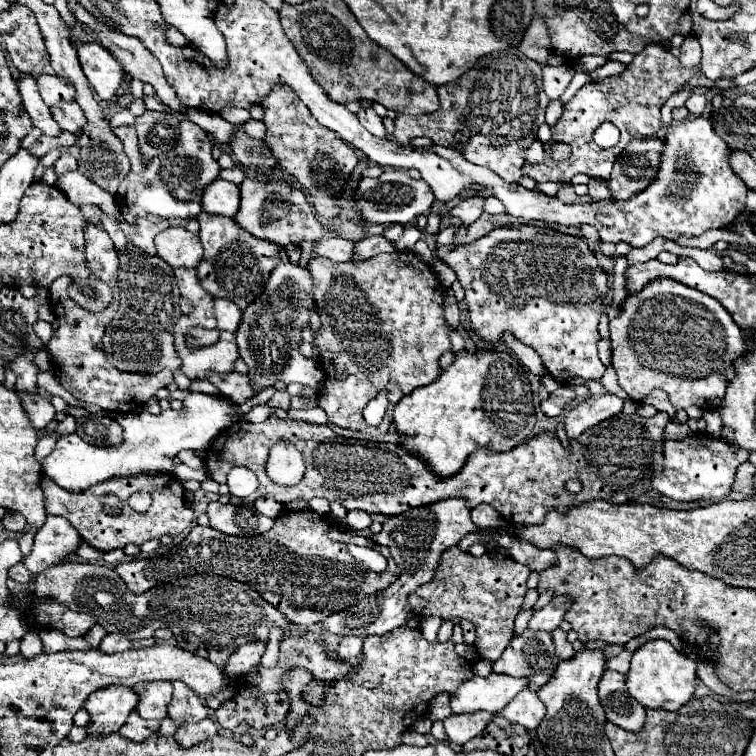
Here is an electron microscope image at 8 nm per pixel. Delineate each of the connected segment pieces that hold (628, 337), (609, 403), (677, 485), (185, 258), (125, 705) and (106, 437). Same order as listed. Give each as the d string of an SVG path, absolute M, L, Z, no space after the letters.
M654 278L638 294L630 294L618 316L610 320L610 342L612 342L612 366L618 376L620 388L634 400L644 400L652 390L660 388L668 394L674 410L686 410L696 404L702 410L716 410L722 404L728 380L726 370L732 360L746 352L742 330L736 326L732 316L722 308L720 302L702 294L674 278Z
M614 394L590 396L588 400L580 402L564 416L564 428L568 438L578 438L584 430L594 428L596 424L616 416L618 412L622 412L622 404L624 402Z
M692 434L688 436L686 440L670 440L670 442L664 442L664 468L662 472L658 472L656 476L652 476L652 482L650 486L660 492L662 496L668 496L672 500L678 500L678 502L692 502L692 500L722 500L722 496L728 496L730 490L732 490L732 484L734 484L734 476L736 476L736 468L748 460L748 452L746 452L746 458L734 450L734 444L728 444L724 440L714 440L714 438L708 438L706 434Z
M182 226L168 228L154 238L158 256L172 268L196 268L202 260L202 244Z
M106 686L90 694L84 706L90 714L90 724L86 728L86 734L106 736L118 732L136 704L138 696L126 686Z
M68 404L68 412L76 418L76 434L94 446L116 446L122 442L122 426L108 416L90 414L82 406Z

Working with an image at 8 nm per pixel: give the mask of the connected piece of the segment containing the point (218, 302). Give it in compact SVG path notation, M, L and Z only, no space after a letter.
M222 298L214 300L214 308L216 308L218 328L228 330L228 332L236 332L240 326L240 320L242 320L242 310L234 302L222 300Z

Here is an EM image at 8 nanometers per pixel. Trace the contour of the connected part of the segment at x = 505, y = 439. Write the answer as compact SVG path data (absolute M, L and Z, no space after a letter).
M476 350L474 354L470 352L460 352L456 354L456 362L452 366L448 366L446 370L442 370L440 378L424 388L418 388L414 390L412 394L408 394L406 398L402 398L396 408L394 408L394 414L392 414L392 424L400 436L400 446L404 446L404 450L408 454L414 452L414 456L422 458L426 462L426 466L430 466L430 470L440 476L440 478L450 478L454 474L458 474L458 470L462 470L462 466L466 464L468 456L476 450L476 448L488 448L488 450L494 450L494 452L506 452L506 450L512 450L514 446L526 442L530 436L532 436L532 430L534 430L534 424L536 424L536 416L534 416L534 404L532 404L532 392L530 392L530 382L526 378L526 370L522 368L520 362L516 362L512 358L512 354L506 354L506 352L498 352L498 350Z

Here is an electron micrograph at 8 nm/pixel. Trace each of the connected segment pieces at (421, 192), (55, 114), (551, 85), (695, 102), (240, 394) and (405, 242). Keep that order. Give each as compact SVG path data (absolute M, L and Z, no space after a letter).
M386 170L380 178L370 178L364 180L364 184L360 188L366 188L366 196L358 198L358 212L362 216L362 220L372 226L372 224L410 224L414 222L420 214L426 214L432 210L434 202L434 194L430 190L430 186L426 186L426 182L422 182L422 178L412 178L408 172L402 170Z
M60 102L58 106L52 106L50 112L52 112L52 118L60 124L60 128L72 134L80 134L82 128L86 126L82 108L76 102Z
M562 64L562 66L544 66L544 92L550 100L560 98L560 94L566 90L566 86L570 84L572 76L574 76L574 68L570 64Z
M692 94L688 100L686 100L686 108L692 116L700 116L706 108L706 96L704 94Z
M230 372L224 376L218 374L210 374L208 378L224 396L232 398L236 404L244 404L246 400L254 398L260 390L254 390L254 386L250 386L250 378L238 372Z
M406 226L404 234L394 242L396 250L412 250L412 246L422 238L422 232L416 226Z

